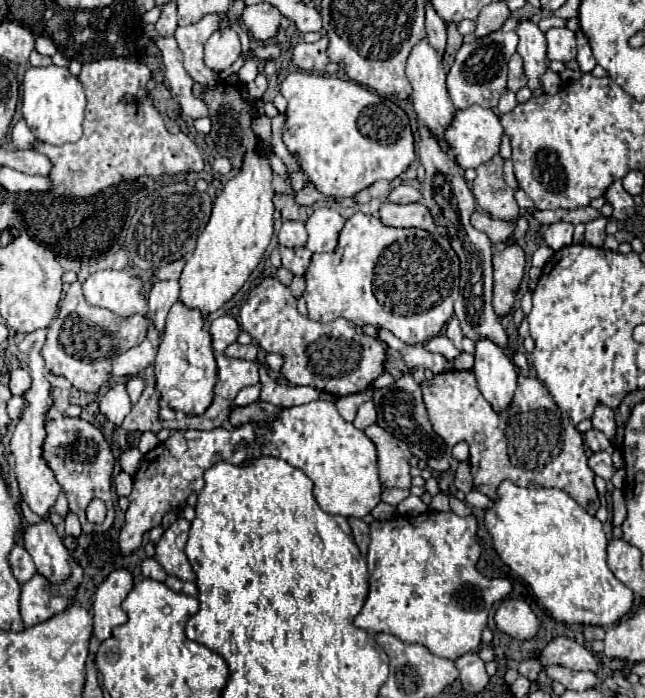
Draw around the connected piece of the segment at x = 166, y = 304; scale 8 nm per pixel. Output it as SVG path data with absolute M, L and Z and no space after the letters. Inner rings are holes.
M177 280L157 282L151 288L151 292L149 292L149 318L157 330L165 328L165 318L167 318L171 306L177 302L177 296L179 296L179 282Z

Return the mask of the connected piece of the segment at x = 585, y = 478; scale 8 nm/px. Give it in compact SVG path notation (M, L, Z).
M453 370L447 374L439 374L431 382L425 380L421 384L421 388L423 388L423 400L427 406L427 414L429 414L431 426L437 432L437 436L441 436L449 448L455 446L459 440L465 440L469 444L469 448L471 448L469 462L471 462L475 490L493 498L497 486L503 480L511 480L511 482L515 482L519 486L527 486L527 488L561 488L577 504L581 504L589 514L597 512L599 498L597 498L597 490L593 484L595 474L587 466L587 456L585 456L581 432L573 426L569 414L559 410L559 406L555 404L555 400L547 392L547 388L535 376L519 378L515 402L503 414L493 412L491 404L479 392L473 372Z

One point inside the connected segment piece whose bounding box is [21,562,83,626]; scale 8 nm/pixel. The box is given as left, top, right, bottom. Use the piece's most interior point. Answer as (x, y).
(39, 600)

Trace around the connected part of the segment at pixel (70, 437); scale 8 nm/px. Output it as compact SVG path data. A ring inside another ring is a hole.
M61 416L57 420L45 422L45 442L43 442L43 460L53 470L57 484L65 492L69 500L69 510L79 516L83 532L87 534L101 534L107 532L113 524L113 498L111 498L111 482L113 482L113 468L115 468L115 454L101 434L99 428L85 422L83 418ZM93 498L99 498L107 506L107 518L101 526L93 526L85 518L85 510Z

